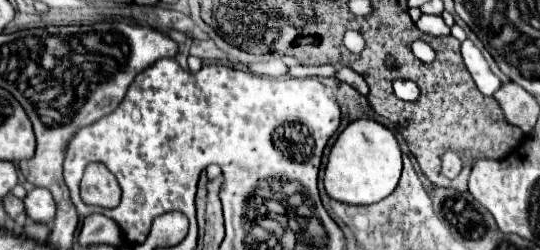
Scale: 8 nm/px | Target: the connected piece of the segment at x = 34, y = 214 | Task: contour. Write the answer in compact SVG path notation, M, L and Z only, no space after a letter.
M35 188L25 196L25 210L31 220L41 224L51 224L55 218L55 200L49 190Z

